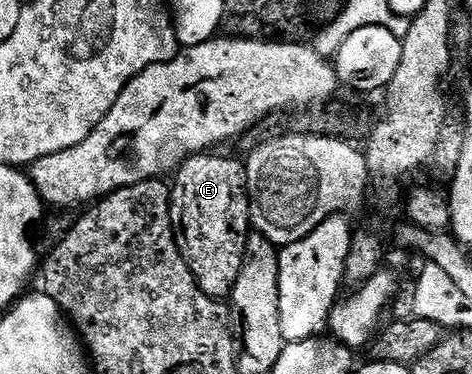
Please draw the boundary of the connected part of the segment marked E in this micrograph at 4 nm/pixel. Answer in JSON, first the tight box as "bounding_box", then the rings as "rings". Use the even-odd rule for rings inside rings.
{"bounding_box":[170,154,252,298],"rings":[[[199,154],[196,156],[189,156],[178,169],[173,173],[172,187],[170,188],[170,221],[174,223],[174,230],[178,237],[178,249],[182,255],[182,264],[188,269],[191,276],[193,276],[198,288],[204,290],[204,294],[213,296],[215,298],[226,298],[232,289],[236,286],[236,278],[240,278],[240,266],[244,262],[244,250],[246,249],[246,240],[250,237],[252,225],[250,222],[250,195],[246,193],[246,166],[240,159],[233,160],[230,156],[210,156],[214,154]]]}

